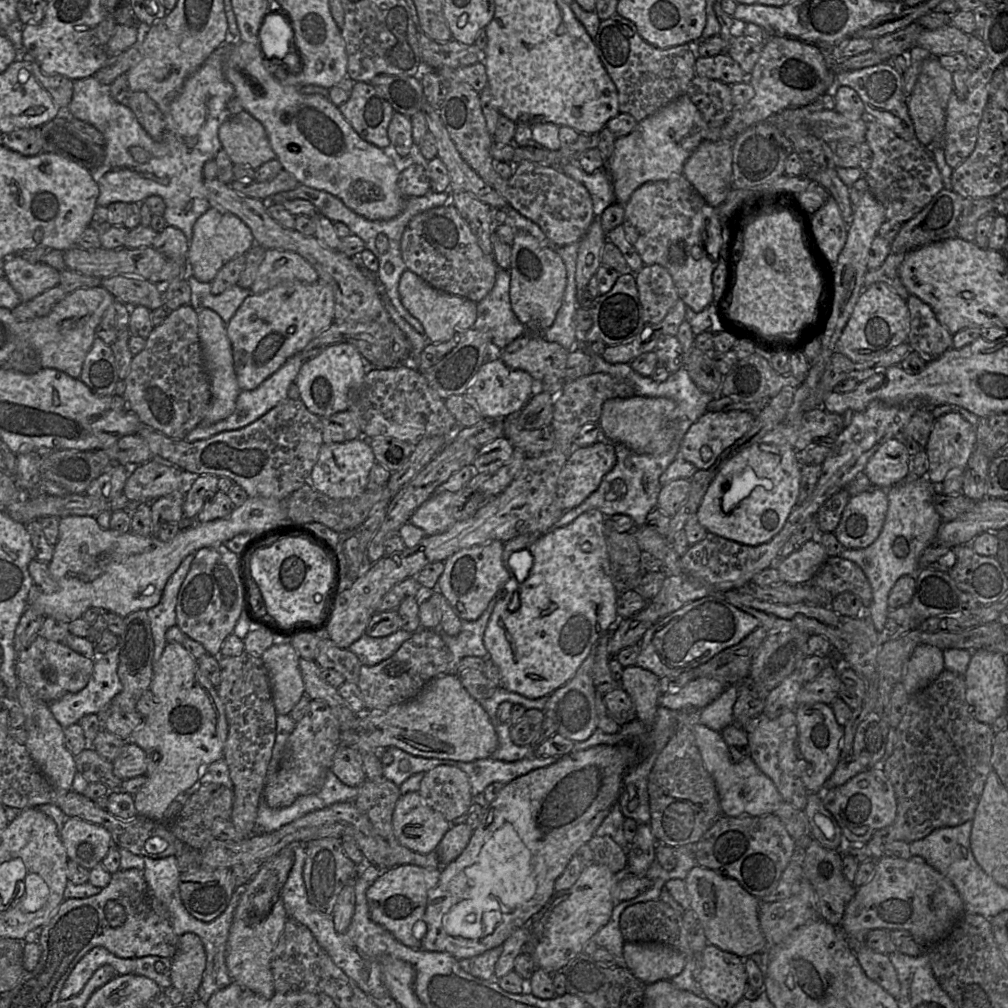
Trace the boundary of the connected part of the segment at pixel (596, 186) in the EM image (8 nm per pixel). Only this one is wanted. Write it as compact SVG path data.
M564 163L560 170L586 187L593 202L595 216L600 216L607 207L616 202L613 183L606 169L601 168L589 174L577 163Z

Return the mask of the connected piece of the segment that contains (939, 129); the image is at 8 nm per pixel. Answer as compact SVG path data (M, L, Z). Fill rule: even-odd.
M930 57L925 60L913 91L907 99L908 111L916 137L924 146L928 146L936 136L943 134L946 124L946 109L952 92L952 73L940 65L938 57Z

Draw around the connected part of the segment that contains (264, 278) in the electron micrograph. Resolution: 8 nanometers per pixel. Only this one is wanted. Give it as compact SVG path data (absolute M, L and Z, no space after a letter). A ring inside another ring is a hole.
M270 248L266 249L250 290L253 294L259 294L284 281L314 283L318 279L318 273L313 266L298 253Z

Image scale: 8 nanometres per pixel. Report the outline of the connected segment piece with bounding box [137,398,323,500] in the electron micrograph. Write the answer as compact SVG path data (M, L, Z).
M288 398L273 407L263 416L249 425L225 430L203 440L193 442L171 438L149 426L143 426L137 433L148 444L153 455L166 459L171 464L194 474L212 474L226 476L241 486L248 497L286 499L293 491L310 481L323 444L321 417L312 413L301 399Z

